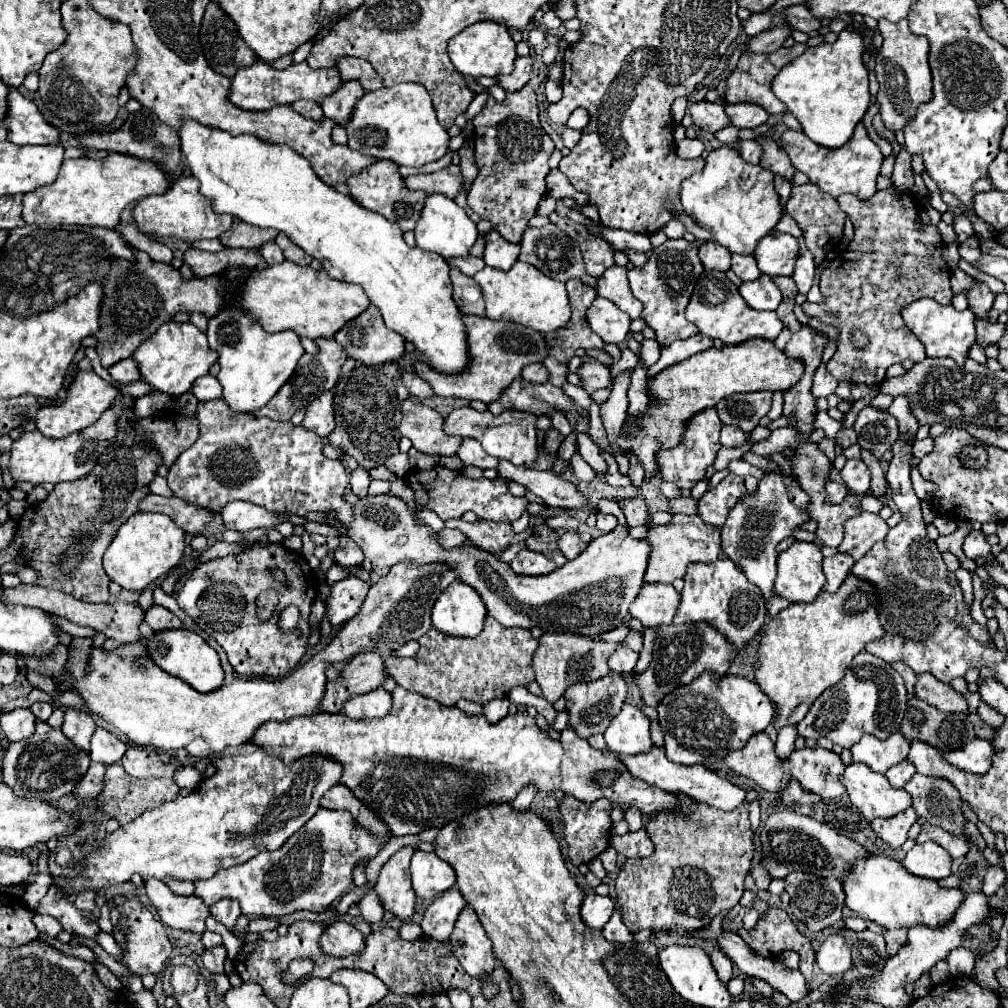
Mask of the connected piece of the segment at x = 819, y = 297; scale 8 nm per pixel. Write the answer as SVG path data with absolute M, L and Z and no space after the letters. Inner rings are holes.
M817 268L815 277L814 277L814 285L812 285L811 290L807 293L806 297L809 302L813 303L821 303L824 302L824 296L821 294L819 289L821 271Z

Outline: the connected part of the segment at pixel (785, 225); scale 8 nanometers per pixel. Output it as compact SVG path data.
M784 213L784 215L782 215L782 219L776 223L776 231L782 231L782 233L794 235L794 237L802 237L800 227L796 225L796 221L794 221L788 213Z

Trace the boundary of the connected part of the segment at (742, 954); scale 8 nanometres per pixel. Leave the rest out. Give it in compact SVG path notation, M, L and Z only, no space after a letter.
M724 910L716 915L714 919L712 919L710 927L704 927L704 929L694 931L694 933L680 933L678 937L708 939L708 941L712 941L716 947L720 947L720 949L732 959L732 963L734 963L744 975L748 975L748 977L756 977L756 979L762 979L762 981L770 983L776 991L784 993L792 1003L794 1003L794 1001L802 1001L802 999L808 995L808 985L806 985L804 975L802 975L800 971L792 971L792 969L788 969L788 967L784 967L784 963L780 963L780 959L768 959L768 957L756 955L740 935L736 935L736 933L726 933L726 931L720 927L720 923L722 923L723 918L728 912L729 910Z

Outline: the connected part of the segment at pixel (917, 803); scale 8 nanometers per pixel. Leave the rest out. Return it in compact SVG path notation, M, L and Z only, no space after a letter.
M916 773L906 785L904 791L912 797L912 807L920 817L926 817L928 823L940 825L952 835L962 835L962 825L968 821L960 809L960 795L946 779L932 779Z

